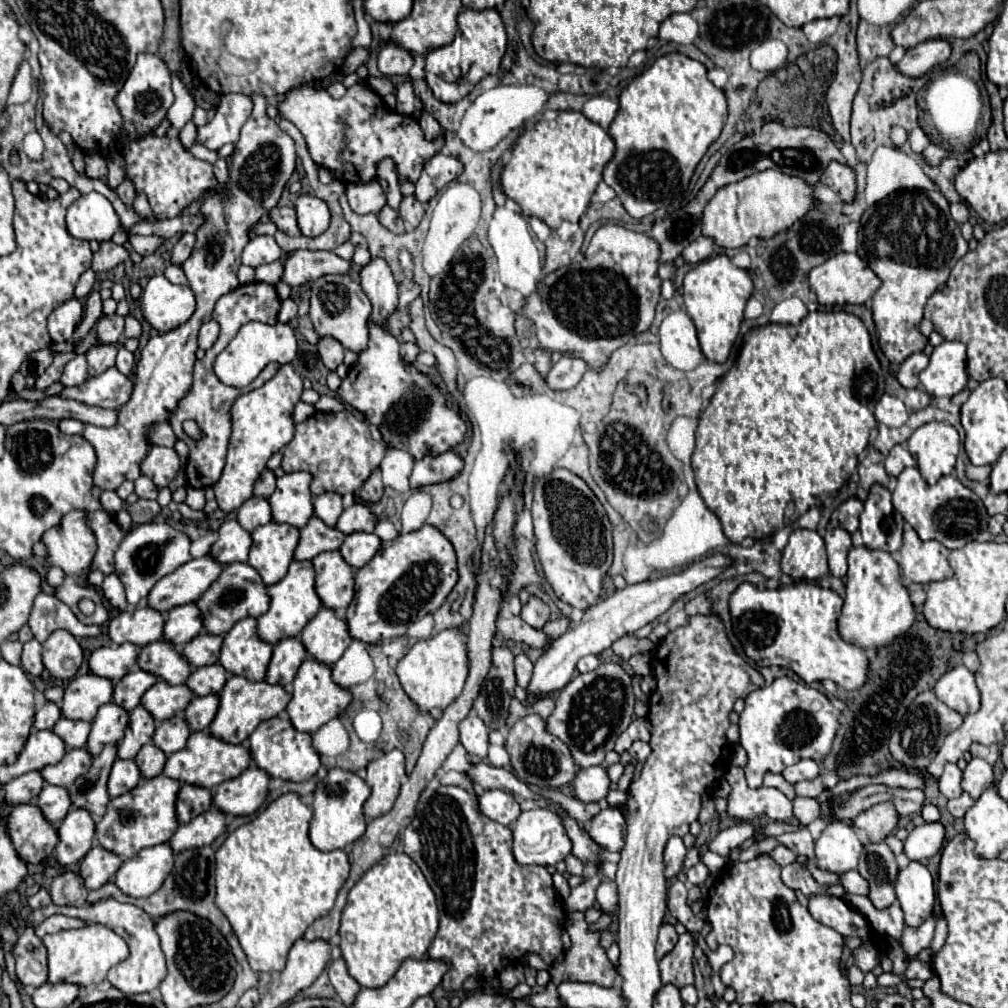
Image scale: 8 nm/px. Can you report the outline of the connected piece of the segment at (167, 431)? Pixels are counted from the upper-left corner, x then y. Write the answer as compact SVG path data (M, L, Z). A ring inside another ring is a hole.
M164 422L164 424L152 426L152 428L150 428L150 442L152 442L152 444L160 444L160 446L174 446L176 436L174 436L170 424Z

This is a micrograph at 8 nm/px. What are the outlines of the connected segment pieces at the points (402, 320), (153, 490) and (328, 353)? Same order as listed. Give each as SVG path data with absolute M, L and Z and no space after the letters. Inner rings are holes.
M394 310L390 316L388 316L388 332L392 334L392 336L400 336L400 332L404 330L404 328L408 328L410 326L410 322L412 322L412 318L410 318L410 314L408 312L400 312L400 310Z
M140 476L136 482L136 494L140 496L140 498L148 498L148 500L156 500L156 496L158 496L158 488L154 486L154 482L148 478L148 476Z
M320 338L318 354L328 370L336 370L344 360L344 346L334 338Z

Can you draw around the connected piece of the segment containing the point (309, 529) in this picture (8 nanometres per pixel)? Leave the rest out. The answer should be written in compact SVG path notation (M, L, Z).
M312 516L300 530L300 544L294 552L296 560L312 560L320 552L336 550L344 542L344 534L338 528L326 526L318 516Z

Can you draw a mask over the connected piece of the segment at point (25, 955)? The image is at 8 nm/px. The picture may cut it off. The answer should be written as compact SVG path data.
M28 926L20 934L14 946L16 958L16 976L24 986L42 986L48 982L48 966L46 966L46 948L42 940L34 934L34 928Z

